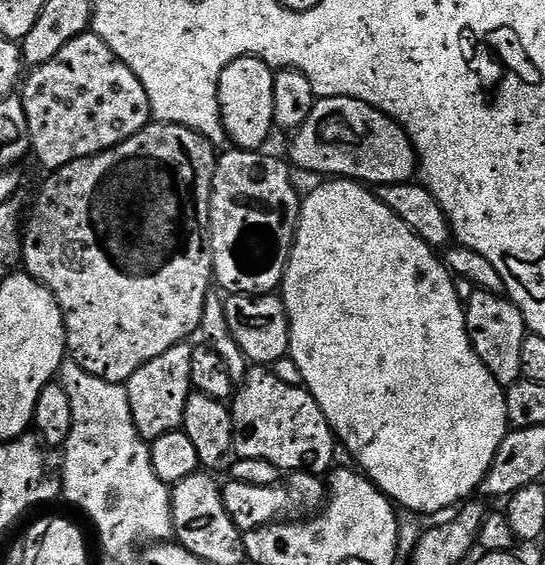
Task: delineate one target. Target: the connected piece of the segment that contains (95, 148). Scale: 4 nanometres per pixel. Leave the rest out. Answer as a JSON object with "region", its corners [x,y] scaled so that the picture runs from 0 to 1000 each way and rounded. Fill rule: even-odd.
{"region":[[[171,55],[154,57],[145,67],[130,67],[101,103],[84,113],[70,113],[61,127],[44,136],[42,154],[35,168],[42,181],[42,195],[50,202],[53,225],[53,260],[59,274],[83,301],[103,301],[139,283],[161,276],[178,276],[194,269],[233,244],[255,237],[277,216],[270,159],[262,159],[262,145],[248,131],[240,131],[240,117],[233,117]]]}

